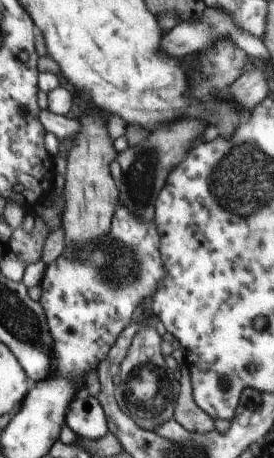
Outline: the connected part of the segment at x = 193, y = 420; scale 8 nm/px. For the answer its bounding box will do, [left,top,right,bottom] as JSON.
[173,363,214,434]

